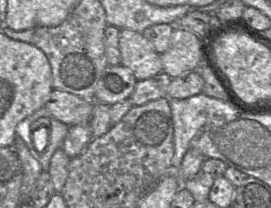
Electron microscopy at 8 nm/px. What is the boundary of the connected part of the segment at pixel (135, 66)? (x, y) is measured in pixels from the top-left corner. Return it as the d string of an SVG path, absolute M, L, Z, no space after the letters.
M121 29L119 33L119 49L121 64L132 71L137 81L149 79L163 71L160 54L150 41L144 37L143 33L130 29Z

